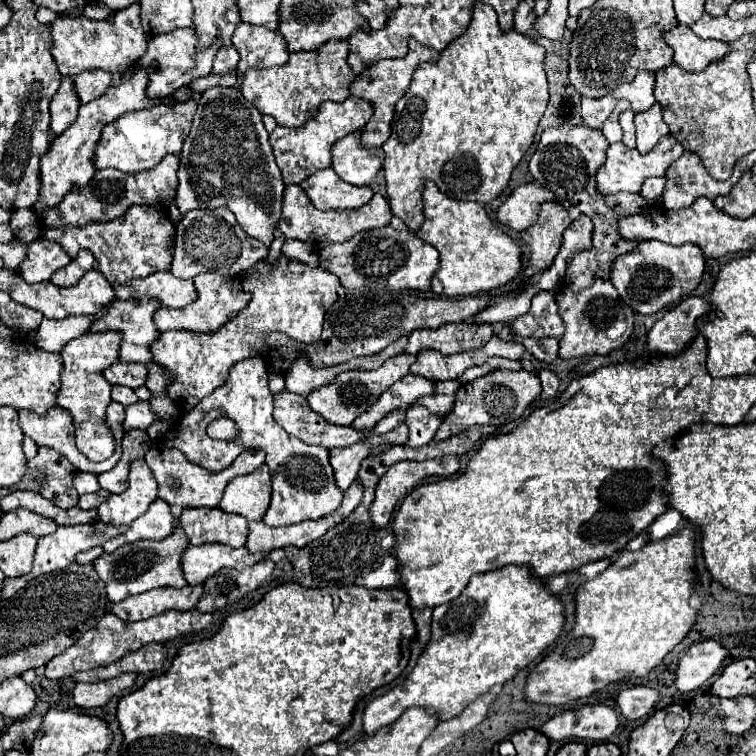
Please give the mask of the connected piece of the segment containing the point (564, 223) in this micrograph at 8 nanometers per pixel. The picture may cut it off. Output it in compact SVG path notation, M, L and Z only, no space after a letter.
M544 203L540 207L538 221L520 233L526 247L532 247L528 257L528 267L524 269L524 279L532 279L552 265L562 245L562 233L570 225L568 205L564 203Z

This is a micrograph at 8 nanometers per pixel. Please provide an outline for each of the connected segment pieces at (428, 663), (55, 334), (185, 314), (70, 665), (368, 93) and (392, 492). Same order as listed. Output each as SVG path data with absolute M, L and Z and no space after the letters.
M512 565L474 575L460 597L434 609L430 641L404 685L366 705L364 739L394 723L408 707L420 707L440 721L456 717L468 703L494 685L504 685L518 669L532 663L560 635L562 625L560 601L544 589L542 579L532 579L524 567Z
M80 315L76 319L64 319L64 321L44 319L38 329L38 335L36 335L36 345L44 351L58 353L68 341L84 335L88 331L88 323L92 323L92 319L98 319L98 315L94 315L94 317Z
M200 273L194 277L194 287L198 291L198 299L190 303L184 309L166 309L160 307L154 313L154 323L160 333L170 331L170 329L184 329L184 331L194 331L194 333L214 333L218 331L226 321L230 321L238 311L242 311L250 295L242 291L240 277L228 277L228 275L216 275L216 273Z
M196 609L192 611L164 611L152 619L146 619L146 621L136 621L136 623L126 623L122 619L118 619L114 613L108 613L104 615L98 625L90 631L86 631L70 649L66 649L64 653L52 657L48 663L46 663L46 671L44 675L50 677L50 679L62 679L62 677L68 677L76 671L86 671L86 669L94 669L94 667L100 667L100 665L110 665L114 661L118 661L124 653L128 651L136 651L140 649L142 645L146 643L162 643L162 641L168 641L180 633L190 633L190 631L200 631L204 627L208 627L212 615L210 613L200 613Z
M410 39L410 51L406 57L402 59L388 59L388 61L378 61L374 65L370 65L360 77L356 77L350 85L350 95L368 101L374 107L374 115L370 117L370 121L364 125L364 131L360 135L360 145L362 147L380 147L388 137L390 137L390 121L392 121L392 113L394 113L394 105L396 101L406 93L408 83L412 79L412 73L416 71L416 67L424 61L434 61L438 59L438 53L414 43L414 39Z
M446 455L446 457L436 457L436 459L426 459L426 461L398 461L394 463L382 477L380 483L376 487L376 499L372 501L370 507L370 517L374 521L376 527L384 527L390 521L390 515L394 511L394 507L408 495L412 493L420 483L424 483L426 479L442 479L442 477L450 477L458 473L458 457L454 455Z

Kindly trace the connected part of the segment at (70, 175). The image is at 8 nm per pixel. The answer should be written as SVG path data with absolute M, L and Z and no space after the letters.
M138 69L132 79L122 79L118 85L112 85L100 99L94 99L88 105L80 105L78 119L62 135L52 139L50 149L40 159L38 199L30 207L30 211L38 219L44 217L46 209L58 207L60 201L64 199L64 195L74 189L74 185L76 185L76 189L84 189L86 183L92 179L92 175L96 173L96 169L92 167L92 149L96 147L96 143L100 139L100 131L104 125L108 125L112 119L116 119L128 111L140 111L144 107L156 105L150 99L146 99L146 95L144 95L146 81L148 81L148 71Z

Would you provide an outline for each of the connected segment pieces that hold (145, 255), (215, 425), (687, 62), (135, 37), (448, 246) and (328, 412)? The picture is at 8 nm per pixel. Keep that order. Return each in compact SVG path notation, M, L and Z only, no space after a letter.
M132 205L124 217L106 223L88 223L86 227L46 227L42 225L38 239L56 241L70 257L78 249L90 249L98 261L95 266L110 283L128 283L132 279L144 279L156 271L170 271L174 223L166 213L144 205Z
M220 417L220 419L214 419L210 425L208 425L208 435L212 439L224 439L224 441L232 441L236 439L238 431L236 431L236 423L232 419L226 419L226 417Z
M684 25L662 33L662 37L674 49L674 63L684 71L702 71L708 63L718 61L728 53L728 45L724 41L700 39Z
M132 3L126 9L112 13L104 21L92 21L88 17L80 19L56 19L52 27L52 57L62 75L78 75L90 69L102 69L110 73L124 73L132 67L146 51L144 29L140 27L140 5Z
M426 181L424 223L414 235L440 253L440 267L432 275L432 291L438 295L466 297L488 293L506 285L520 273L520 247L490 221L484 205L474 201L454 201L446 197L434 181Z
M400 355L400 357L392 357L388 359L384 365L380 365L374 371L344 371L340 375L334 377L332 383L322 385L314 391L310 391L308 395L308 403L310 407L324 415L324 419L330 419L330 423L336 425L350 425L356 417L360 417L364 411L368 411L376 399L392 385L396 383L400 377L404 377L406 373L410 373L410 365L416 361L416 355Z

